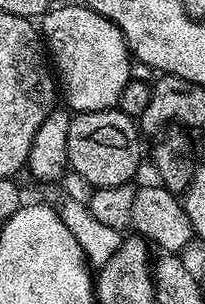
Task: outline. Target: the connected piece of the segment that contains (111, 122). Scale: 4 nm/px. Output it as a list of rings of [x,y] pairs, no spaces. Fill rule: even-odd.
[[[80,112],[71,119],[68,130],[69,167],[88,178],[95,189],[129,184],[142,164],[142,143],[139,125],[122,112]]]

